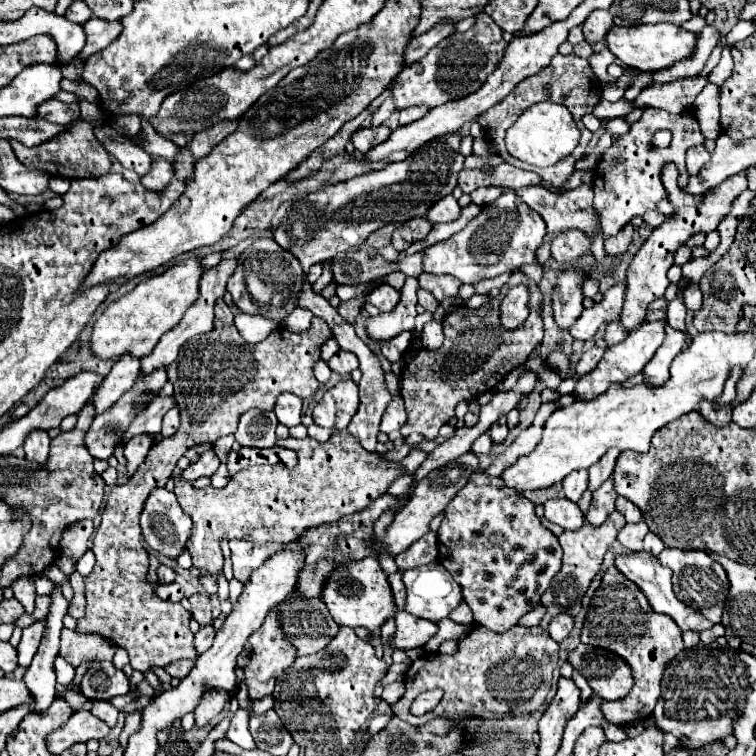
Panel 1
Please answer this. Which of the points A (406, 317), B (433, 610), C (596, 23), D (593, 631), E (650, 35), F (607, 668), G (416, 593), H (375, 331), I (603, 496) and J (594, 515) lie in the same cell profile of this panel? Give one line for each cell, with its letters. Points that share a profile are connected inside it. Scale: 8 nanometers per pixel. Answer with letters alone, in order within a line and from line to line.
A H
B G
C
D
E
F
I J

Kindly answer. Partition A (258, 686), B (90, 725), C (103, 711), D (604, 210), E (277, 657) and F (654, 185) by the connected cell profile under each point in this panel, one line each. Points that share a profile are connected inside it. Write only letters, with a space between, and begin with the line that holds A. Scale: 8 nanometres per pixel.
A E
B
C
D F

